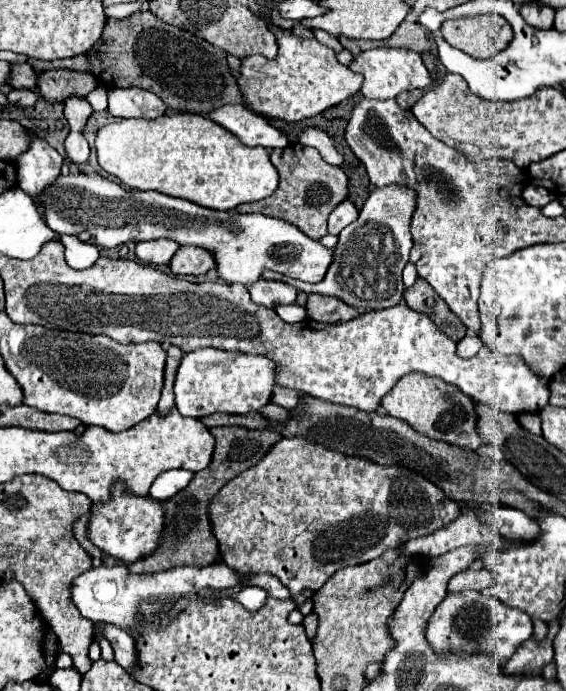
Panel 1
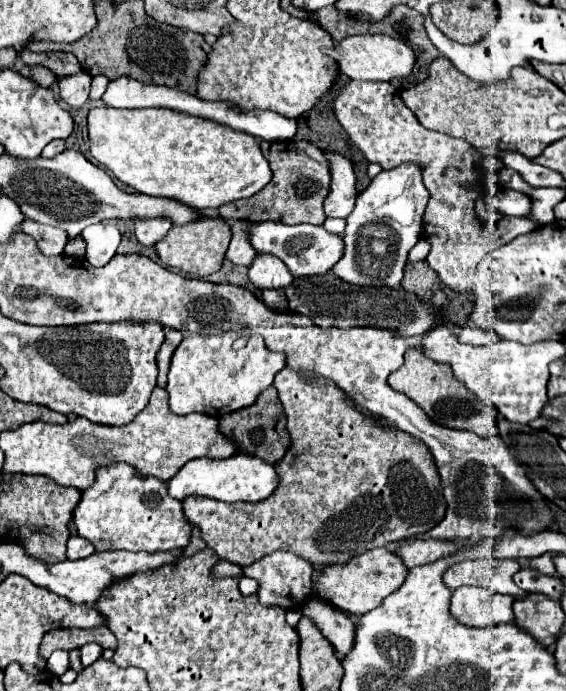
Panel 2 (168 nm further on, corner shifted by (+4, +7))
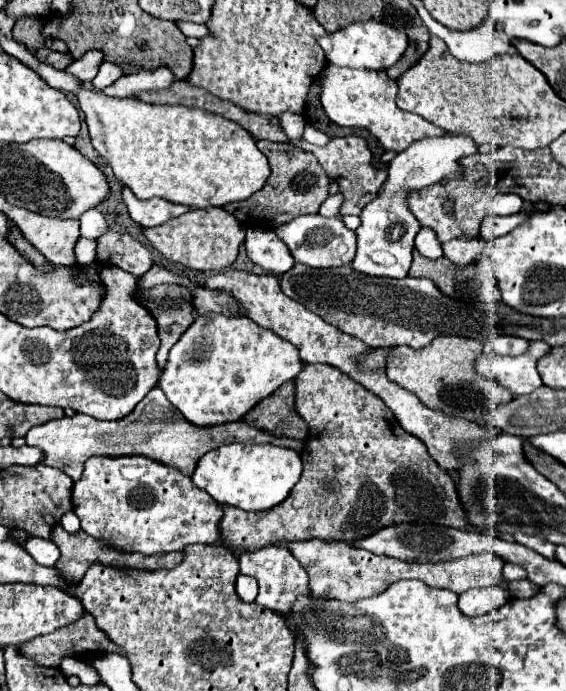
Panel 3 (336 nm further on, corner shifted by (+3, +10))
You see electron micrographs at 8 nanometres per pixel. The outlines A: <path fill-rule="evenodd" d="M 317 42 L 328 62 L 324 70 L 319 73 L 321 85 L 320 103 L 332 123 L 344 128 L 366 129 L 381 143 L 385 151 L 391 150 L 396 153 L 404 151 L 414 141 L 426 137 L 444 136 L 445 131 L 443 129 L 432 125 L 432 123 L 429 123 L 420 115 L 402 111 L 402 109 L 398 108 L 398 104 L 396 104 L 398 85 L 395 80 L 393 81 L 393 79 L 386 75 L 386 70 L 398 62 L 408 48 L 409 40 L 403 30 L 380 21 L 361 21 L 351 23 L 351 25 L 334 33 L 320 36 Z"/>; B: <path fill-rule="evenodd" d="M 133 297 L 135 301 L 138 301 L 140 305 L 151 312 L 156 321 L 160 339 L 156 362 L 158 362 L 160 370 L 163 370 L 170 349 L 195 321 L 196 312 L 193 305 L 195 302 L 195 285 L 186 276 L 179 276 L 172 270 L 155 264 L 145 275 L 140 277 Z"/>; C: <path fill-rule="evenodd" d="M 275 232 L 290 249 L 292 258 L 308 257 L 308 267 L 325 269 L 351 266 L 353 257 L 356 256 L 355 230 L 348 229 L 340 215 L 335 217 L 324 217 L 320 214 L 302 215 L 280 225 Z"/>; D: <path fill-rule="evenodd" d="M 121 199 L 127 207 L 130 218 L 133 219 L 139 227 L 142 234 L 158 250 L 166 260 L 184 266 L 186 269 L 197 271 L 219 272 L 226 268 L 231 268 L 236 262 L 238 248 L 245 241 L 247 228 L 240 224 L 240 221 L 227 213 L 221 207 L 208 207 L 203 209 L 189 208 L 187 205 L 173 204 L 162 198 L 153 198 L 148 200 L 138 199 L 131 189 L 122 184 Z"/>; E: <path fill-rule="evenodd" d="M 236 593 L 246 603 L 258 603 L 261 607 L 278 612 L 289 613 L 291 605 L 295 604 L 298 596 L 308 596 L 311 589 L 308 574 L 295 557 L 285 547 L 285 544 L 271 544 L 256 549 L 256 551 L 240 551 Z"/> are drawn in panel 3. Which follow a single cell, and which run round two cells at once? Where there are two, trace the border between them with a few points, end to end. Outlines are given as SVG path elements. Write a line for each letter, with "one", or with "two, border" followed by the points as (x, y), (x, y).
A: two, border (328, 63), (351, 68), (385, 70)
B: two, border (191, 283), (159, 283), (151, 288), (136, 289)
C: one
D: two, border (190, 210), (158, 226), (141, 228)
E: two, border (240, 574), (247, 574), (256, 582), (255, 601)

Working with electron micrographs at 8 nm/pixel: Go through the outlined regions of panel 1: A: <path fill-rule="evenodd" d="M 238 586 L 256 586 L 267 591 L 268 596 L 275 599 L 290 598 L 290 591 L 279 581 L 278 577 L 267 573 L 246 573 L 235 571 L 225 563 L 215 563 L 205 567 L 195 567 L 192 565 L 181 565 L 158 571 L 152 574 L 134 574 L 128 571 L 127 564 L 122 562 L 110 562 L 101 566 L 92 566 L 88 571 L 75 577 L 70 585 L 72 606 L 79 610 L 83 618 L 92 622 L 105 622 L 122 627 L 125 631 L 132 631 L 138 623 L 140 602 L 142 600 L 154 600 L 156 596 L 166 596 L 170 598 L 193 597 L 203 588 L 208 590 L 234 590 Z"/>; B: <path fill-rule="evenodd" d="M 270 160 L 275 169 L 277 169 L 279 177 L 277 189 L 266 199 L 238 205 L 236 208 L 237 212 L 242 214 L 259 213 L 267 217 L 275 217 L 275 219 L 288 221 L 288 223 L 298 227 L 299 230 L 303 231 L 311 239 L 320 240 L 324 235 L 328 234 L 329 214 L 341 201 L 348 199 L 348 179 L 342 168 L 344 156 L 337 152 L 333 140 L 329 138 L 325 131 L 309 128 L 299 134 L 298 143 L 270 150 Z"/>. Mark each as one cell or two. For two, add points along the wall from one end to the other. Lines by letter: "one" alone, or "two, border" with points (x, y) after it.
A: one
B: two, border (298, 143), (301, 142), (312, 146), (325, 161), (341, 168)

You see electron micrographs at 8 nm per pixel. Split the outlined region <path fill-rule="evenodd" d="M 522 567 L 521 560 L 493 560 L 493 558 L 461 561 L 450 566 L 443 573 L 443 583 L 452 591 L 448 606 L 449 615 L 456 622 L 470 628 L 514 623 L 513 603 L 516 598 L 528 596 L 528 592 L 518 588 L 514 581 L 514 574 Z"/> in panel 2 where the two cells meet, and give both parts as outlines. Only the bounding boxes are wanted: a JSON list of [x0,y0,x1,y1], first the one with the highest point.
[[443,558,528,598],[449,586,515,628]]

